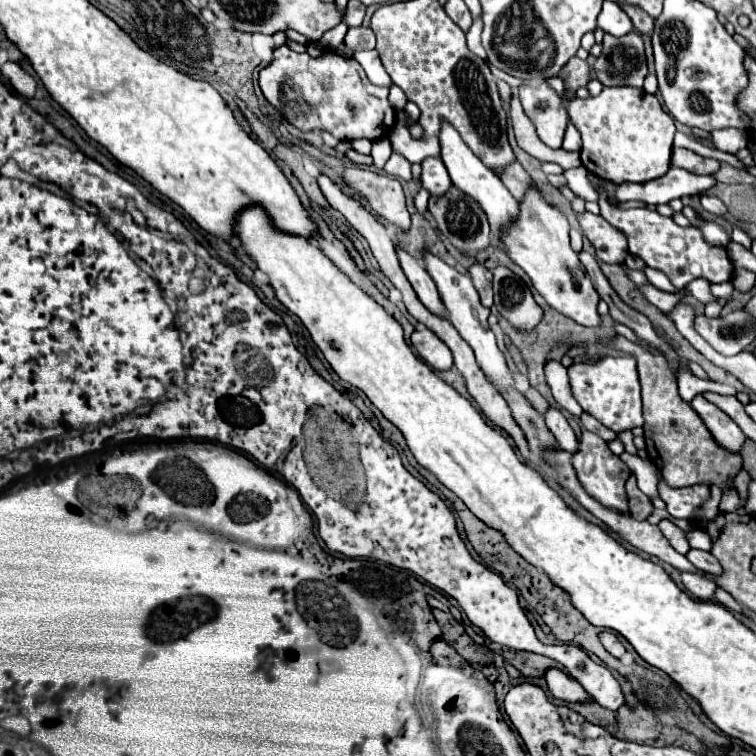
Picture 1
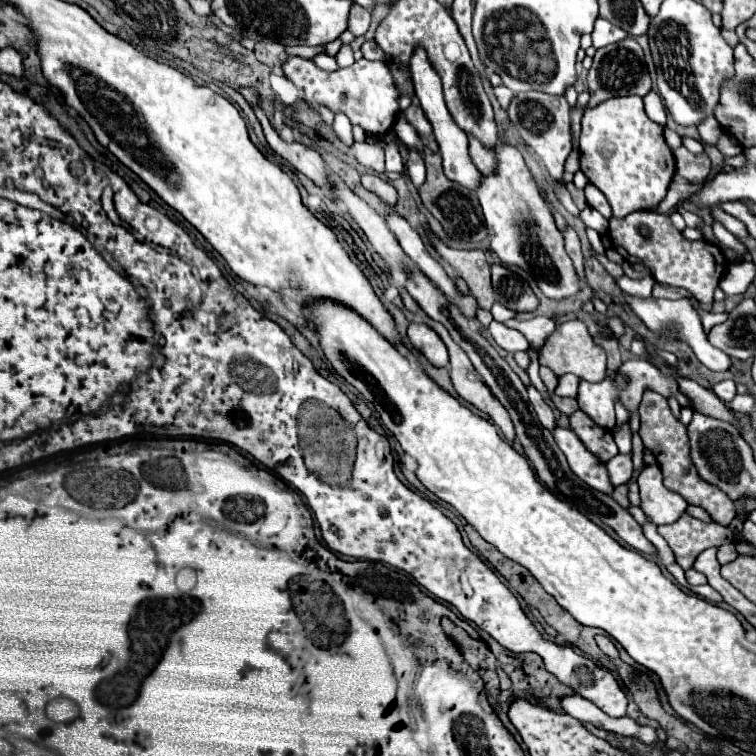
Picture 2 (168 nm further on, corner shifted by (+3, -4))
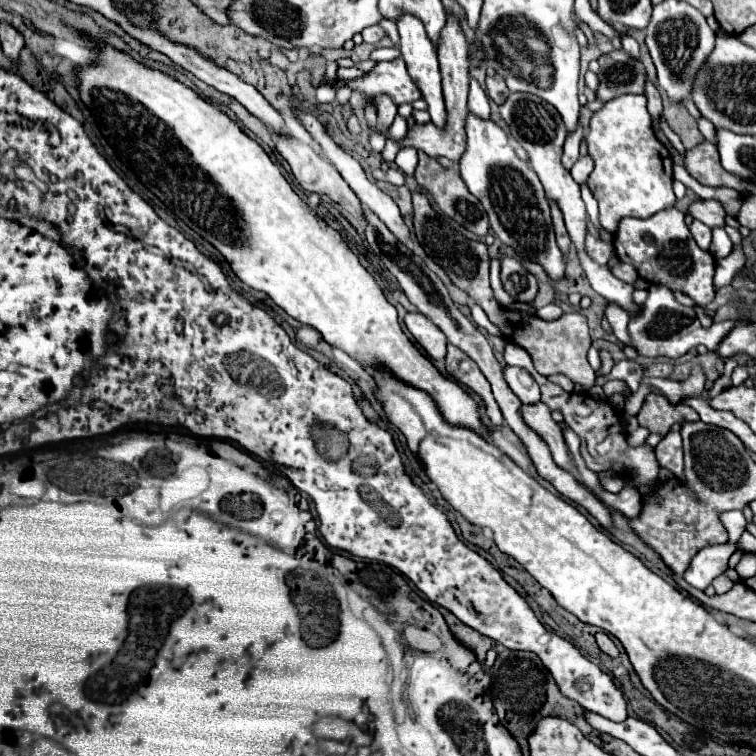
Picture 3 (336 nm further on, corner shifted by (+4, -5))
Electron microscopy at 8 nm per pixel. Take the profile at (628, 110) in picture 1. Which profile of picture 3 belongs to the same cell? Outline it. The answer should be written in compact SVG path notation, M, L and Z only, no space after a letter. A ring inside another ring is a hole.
M643 94L613 98L595 112L587 134L587 146L595 160L595 170L587 182L599 202L599 224L603 230L615 234L621 218L649 218L659 210L675 206L677 198L671 188L673 160L651 130L647 98Z

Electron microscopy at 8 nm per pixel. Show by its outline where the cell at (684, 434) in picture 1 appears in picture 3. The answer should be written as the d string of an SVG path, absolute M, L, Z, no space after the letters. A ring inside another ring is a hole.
M651 394L645 400L641 412L637 414L637 420L641 426L649 428L651 432L667 434L673 424L699 420L699 414L689 406L685 406L685 410L675 410L675 406L671 406L667 400L663 400L663 396Z

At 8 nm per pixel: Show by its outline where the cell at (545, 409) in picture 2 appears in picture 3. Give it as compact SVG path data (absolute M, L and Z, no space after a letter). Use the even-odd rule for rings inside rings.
M503 366L503 378L521 402L537 402L539 400L539 386L527 370L515 368L515 366Z

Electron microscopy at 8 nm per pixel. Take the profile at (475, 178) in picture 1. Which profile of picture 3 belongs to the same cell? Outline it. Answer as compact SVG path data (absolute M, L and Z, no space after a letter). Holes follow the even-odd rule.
M401 14L397 18L397 30L399 30L399 36L401 36L401 42L399 42L401 56L407 64L411 80L419 86L419 90L423 94L423 100L429 104L431 122L435 126L443 126L445 124L445 102L443 102L443 92L441 92L441 74L439 74L439 62L437 62L437 48L429 40L423 22L417 20L413 14Z

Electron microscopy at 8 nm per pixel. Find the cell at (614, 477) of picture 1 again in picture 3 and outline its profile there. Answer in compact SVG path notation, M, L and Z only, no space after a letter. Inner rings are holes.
M535 402L535 404L521 404L519 412L521 412L523 422L545 440L555 464L559 464L565 470L573 470L571 466L573 460L569 456L563 432L559 424L551 418L551 410L543 402Z

